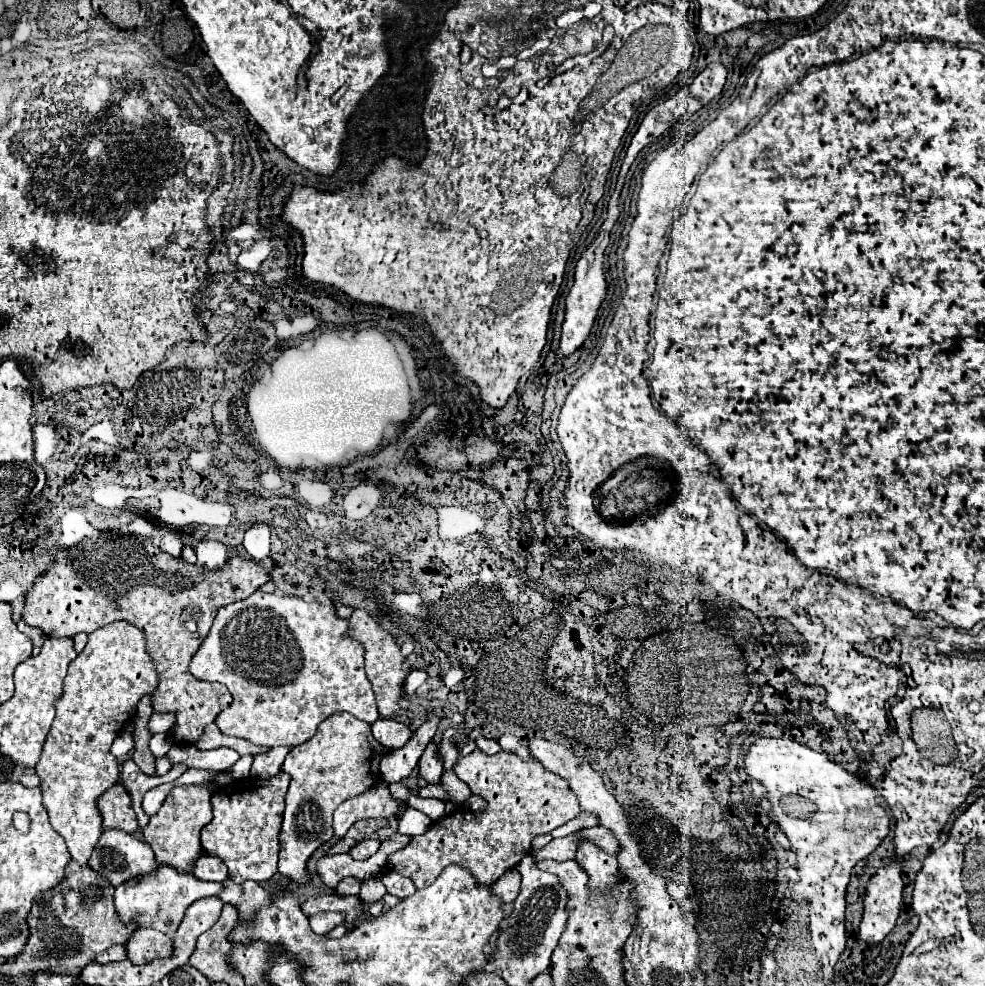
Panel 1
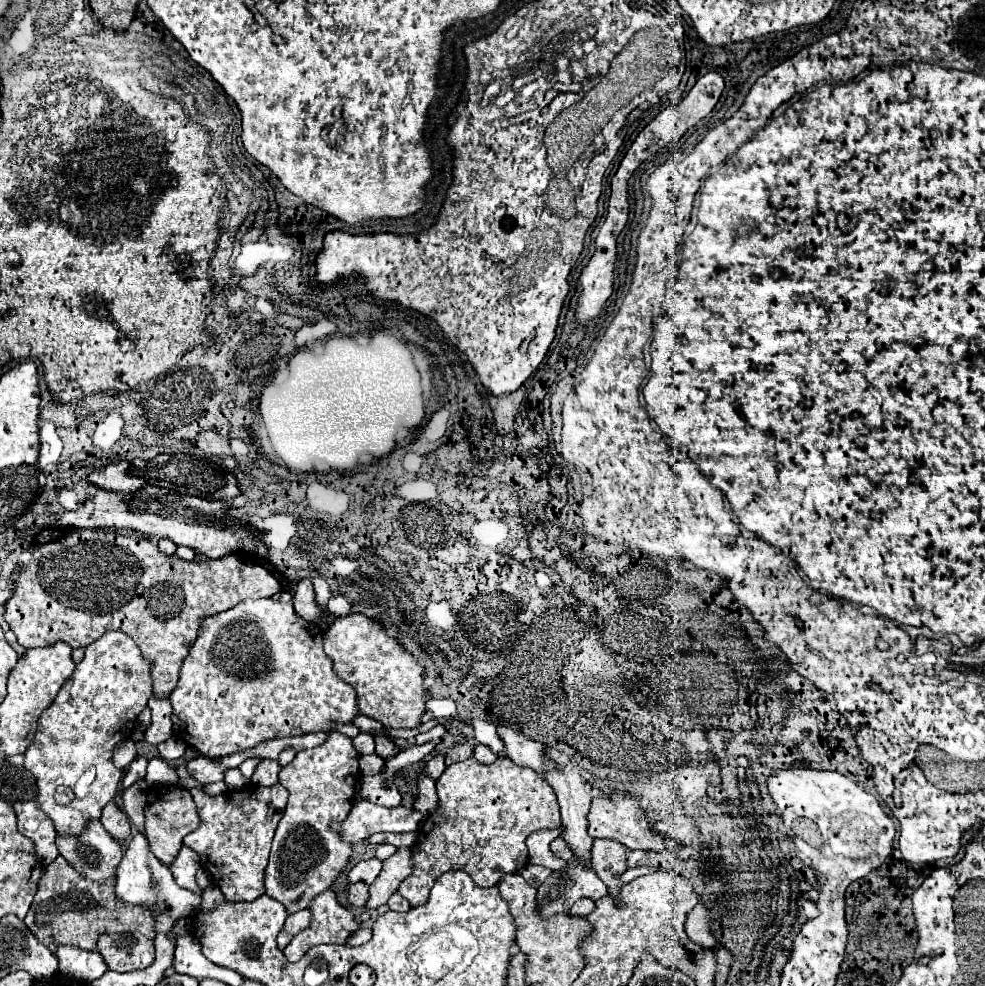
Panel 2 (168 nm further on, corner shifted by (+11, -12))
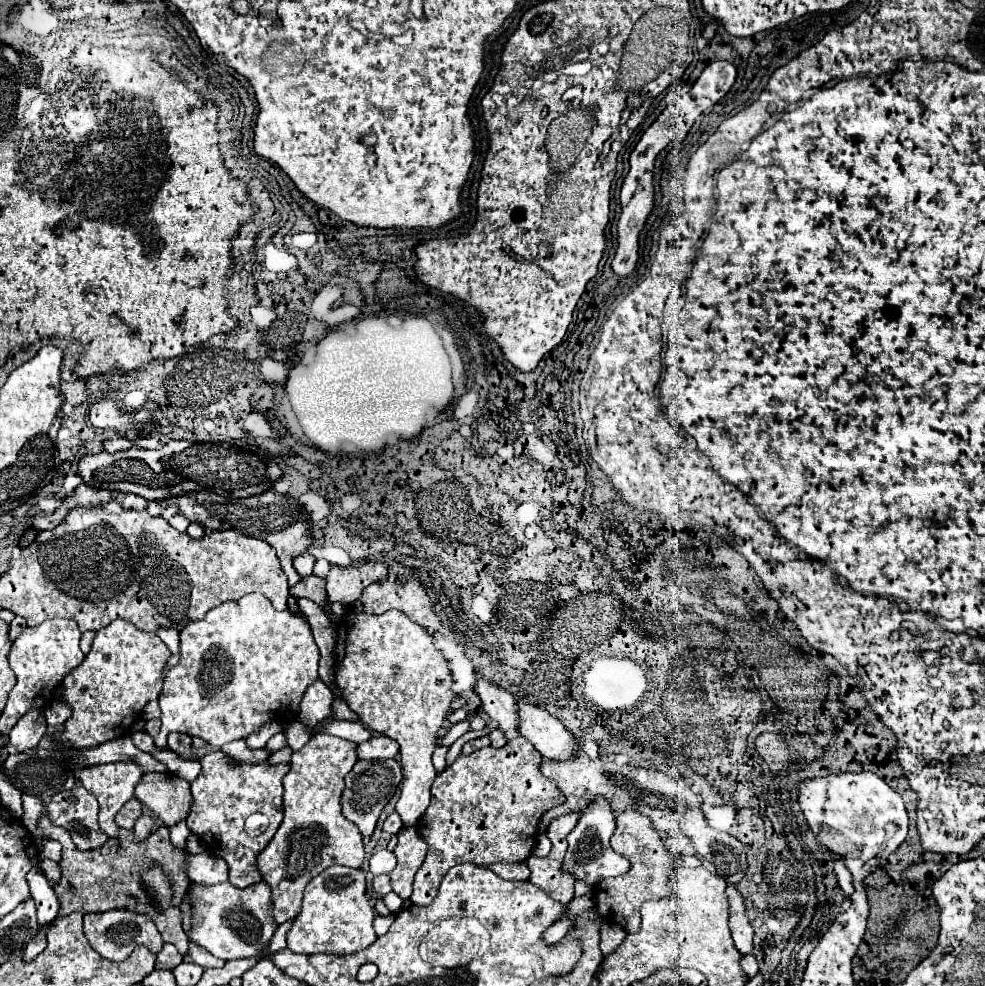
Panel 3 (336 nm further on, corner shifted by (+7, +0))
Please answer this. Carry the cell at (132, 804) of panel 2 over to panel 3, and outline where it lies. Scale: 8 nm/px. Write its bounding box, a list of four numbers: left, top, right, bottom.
[32,811,190,955]

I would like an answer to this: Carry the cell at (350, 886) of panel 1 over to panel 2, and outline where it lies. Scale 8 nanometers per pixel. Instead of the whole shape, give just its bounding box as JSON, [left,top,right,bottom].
[348,883,368,909]

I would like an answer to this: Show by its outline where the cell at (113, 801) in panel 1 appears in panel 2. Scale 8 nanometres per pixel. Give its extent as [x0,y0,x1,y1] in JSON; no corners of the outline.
[100,801,130,839]

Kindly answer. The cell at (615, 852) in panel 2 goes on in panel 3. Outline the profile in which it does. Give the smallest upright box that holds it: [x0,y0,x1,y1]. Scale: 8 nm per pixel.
[594,811,678,933]

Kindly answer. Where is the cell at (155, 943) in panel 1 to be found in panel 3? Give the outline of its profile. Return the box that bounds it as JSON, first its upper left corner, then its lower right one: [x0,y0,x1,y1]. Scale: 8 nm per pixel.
[84,911,164,961]

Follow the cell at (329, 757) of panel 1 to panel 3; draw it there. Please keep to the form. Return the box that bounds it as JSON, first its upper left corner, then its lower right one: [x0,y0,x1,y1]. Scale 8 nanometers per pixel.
[258,735,364,923]

